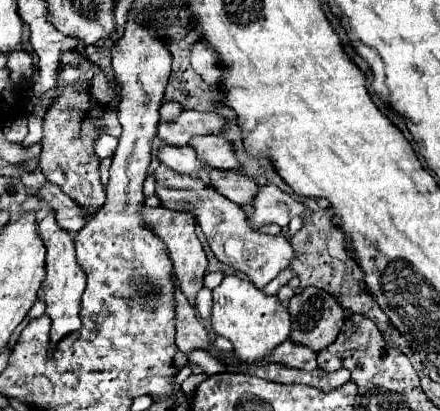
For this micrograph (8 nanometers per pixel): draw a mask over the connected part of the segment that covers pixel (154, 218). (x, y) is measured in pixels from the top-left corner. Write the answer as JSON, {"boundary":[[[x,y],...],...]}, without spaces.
{"boundary":[[[143,204],[139,214],[141,214],[143,222],[149,226],[149,230],[165,242],[167,254],[173,262],[173,274],[177,276],[177,280],[181,284],[181,290],[187,296],[187,300],[193,302],[197,292],[203,288],[203,276],[205,276],[205,270],[207,270],[207,256],[205,256],[205,250],[203,250],[199,238],[195,236],[195,218],[193,218],[193,214],[191,212],[167,210],[163,206],[153,208],[153,206],[147,206],[147,204]]]}

